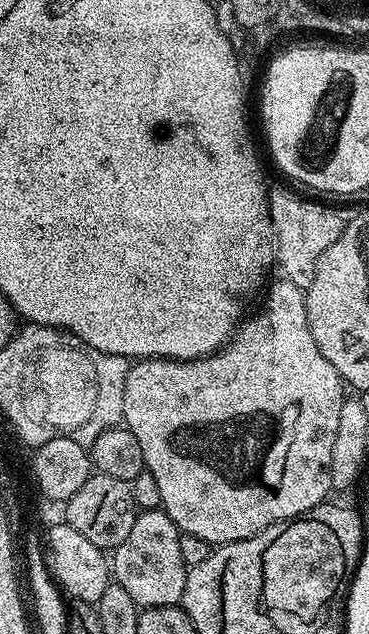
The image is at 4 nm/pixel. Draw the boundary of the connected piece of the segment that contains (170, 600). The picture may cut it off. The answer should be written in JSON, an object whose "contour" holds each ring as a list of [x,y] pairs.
{"contour":[[[161,509],[139,510],[134,516],[132,533],[128,533],[120,546],[112,551],[113,578],[142,609],[179,606],[187,570],[184,557],[180,557],[178,526],[172,521],[172,517],[168,517],[168,513]]]}

